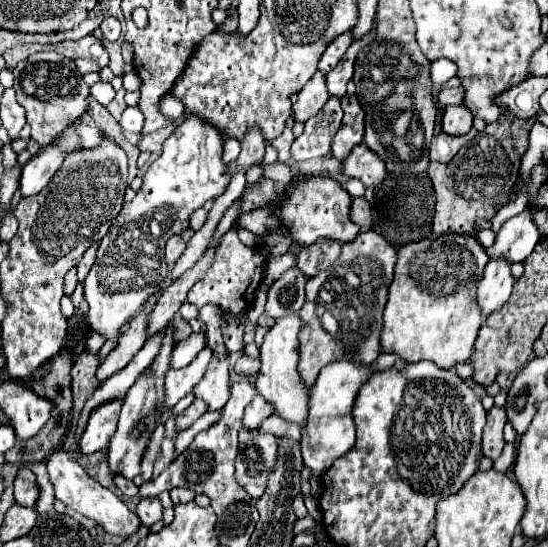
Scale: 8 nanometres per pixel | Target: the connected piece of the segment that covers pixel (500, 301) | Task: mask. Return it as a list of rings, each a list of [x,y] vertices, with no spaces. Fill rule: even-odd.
[[[490,260],[486,264],[484,276],[476,288],[476,302],[482,310],[482,316],[490,316],[492,312],[500,310],[512,292],[514,278],[510,274],[510,264],[504,260]]]

